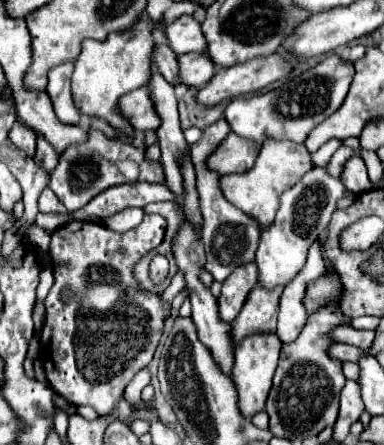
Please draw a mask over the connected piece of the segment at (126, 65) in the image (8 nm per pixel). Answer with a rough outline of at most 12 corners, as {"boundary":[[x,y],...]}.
{"boundary":[[128,32],[82,44],[72,90],[84,116],[132,134],[118,100],[154,74],[154,32]]}

